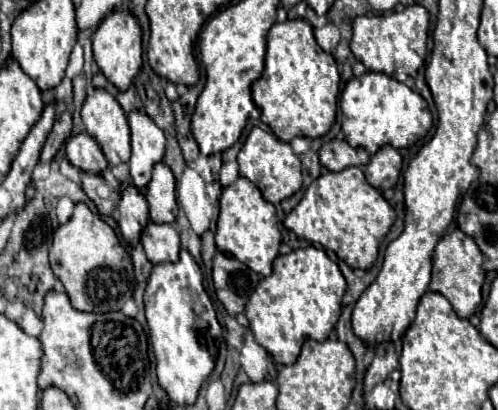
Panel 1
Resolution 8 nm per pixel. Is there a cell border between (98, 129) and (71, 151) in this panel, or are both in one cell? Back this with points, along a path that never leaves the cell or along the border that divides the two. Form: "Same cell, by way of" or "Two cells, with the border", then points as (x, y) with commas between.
Two cells, with the border (85, 131), (88, 131), (88, 134), (100, 144), (109, 165)

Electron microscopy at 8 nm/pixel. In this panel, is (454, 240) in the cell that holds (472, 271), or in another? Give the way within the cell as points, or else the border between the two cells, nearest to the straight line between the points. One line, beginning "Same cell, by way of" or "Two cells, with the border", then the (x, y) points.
Same cell, by way of (470, 268)

